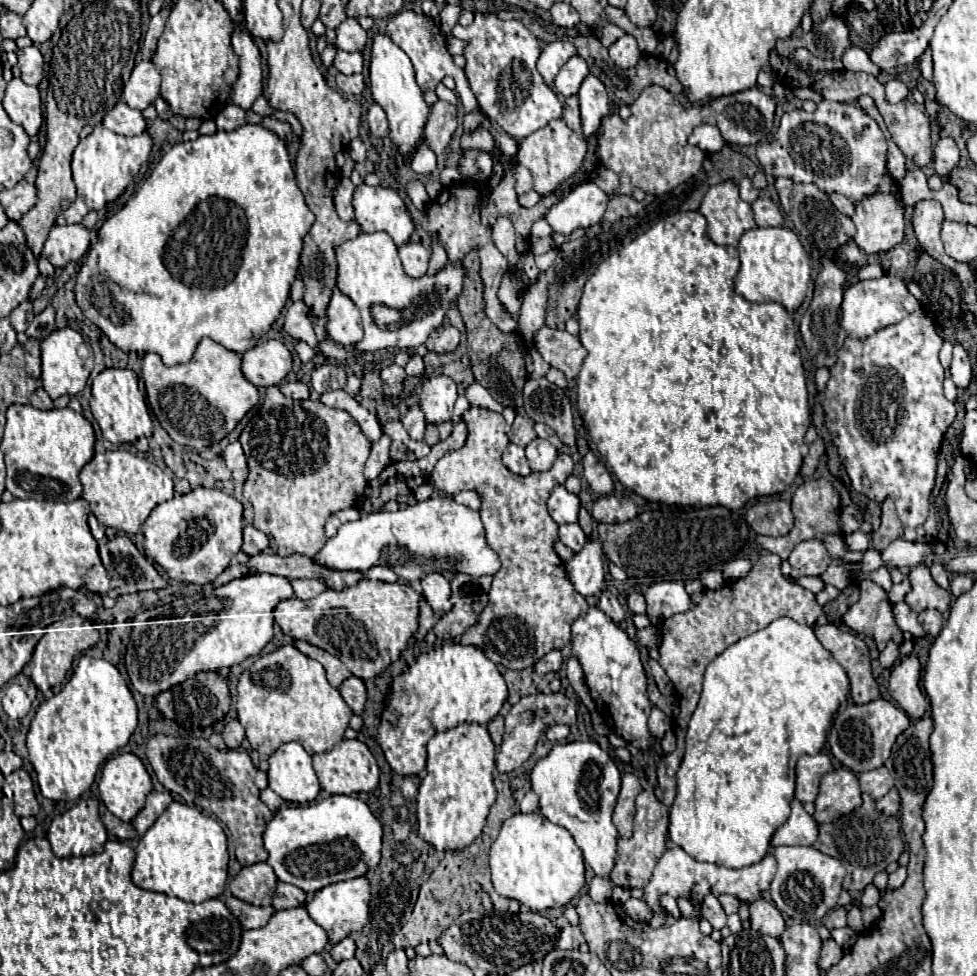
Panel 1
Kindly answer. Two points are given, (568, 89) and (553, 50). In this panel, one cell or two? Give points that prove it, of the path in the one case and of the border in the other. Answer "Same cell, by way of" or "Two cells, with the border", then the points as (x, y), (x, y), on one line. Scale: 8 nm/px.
Two cells, with the border (553, 89), (554, 80), (558, 72), (560, 72), (560, 68), (572, 56), (577, 55)

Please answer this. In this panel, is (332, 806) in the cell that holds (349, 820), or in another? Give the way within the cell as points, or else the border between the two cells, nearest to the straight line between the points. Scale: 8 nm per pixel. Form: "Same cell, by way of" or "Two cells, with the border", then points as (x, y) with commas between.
Same cell, by way of (336, 820)

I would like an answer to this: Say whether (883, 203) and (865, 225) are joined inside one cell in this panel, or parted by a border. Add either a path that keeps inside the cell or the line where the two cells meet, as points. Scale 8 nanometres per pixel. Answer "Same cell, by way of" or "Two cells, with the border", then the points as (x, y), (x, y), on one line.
Same cell, by way of (871, 214)

